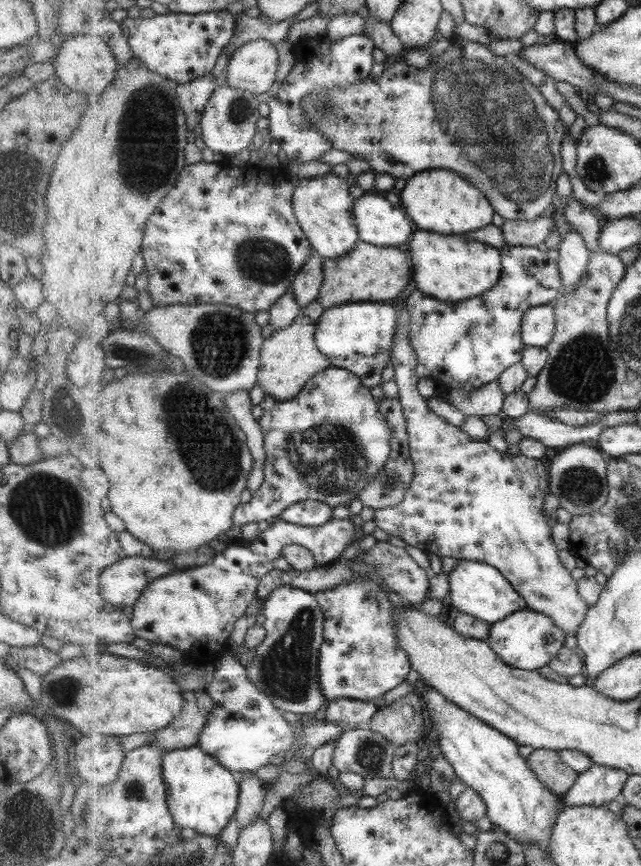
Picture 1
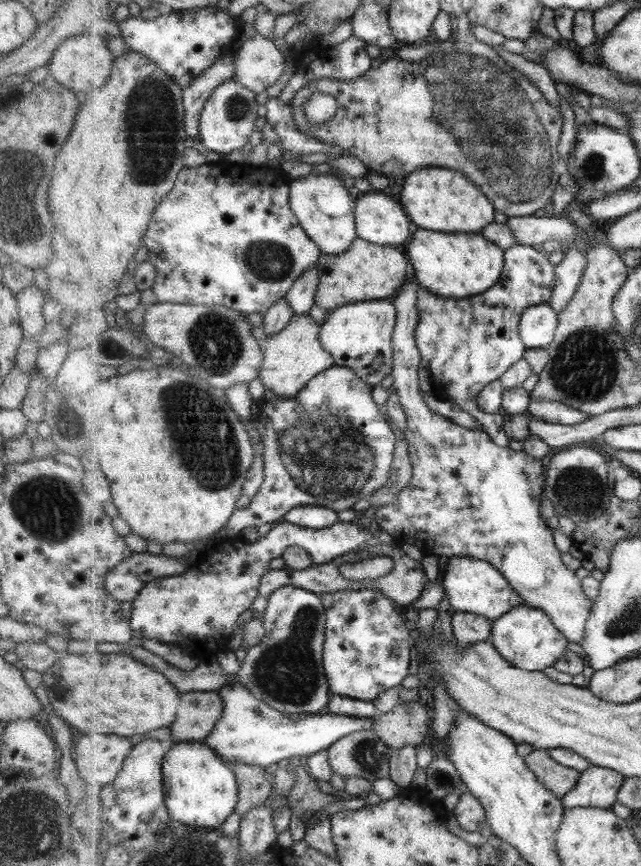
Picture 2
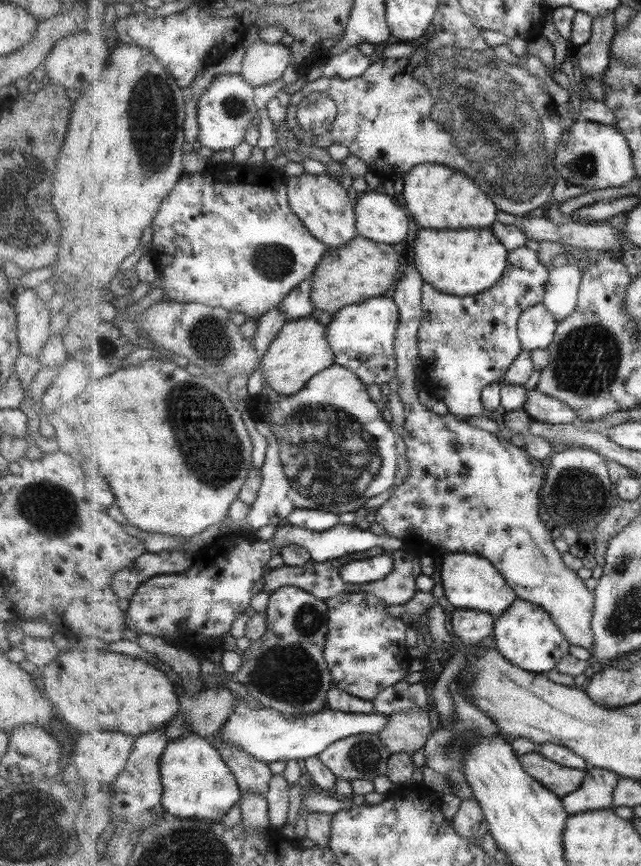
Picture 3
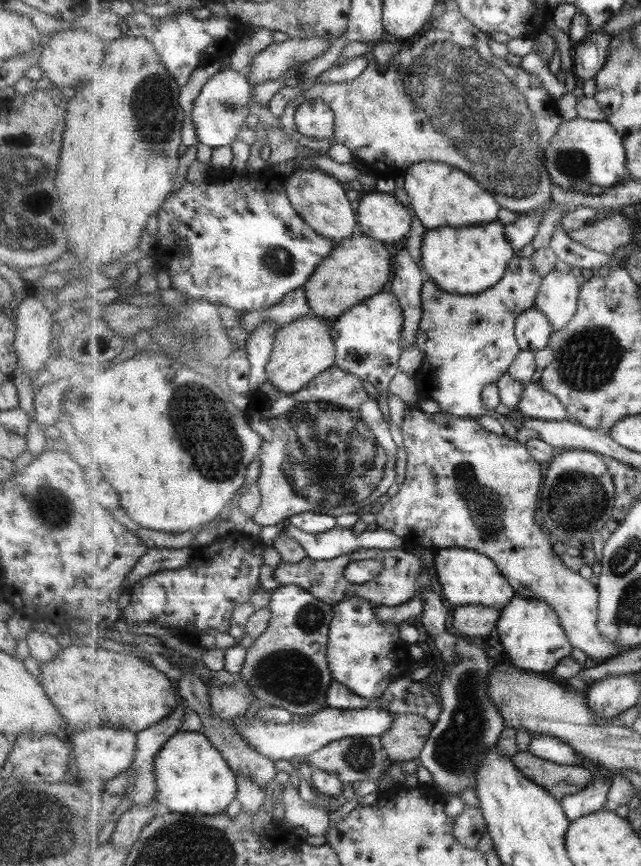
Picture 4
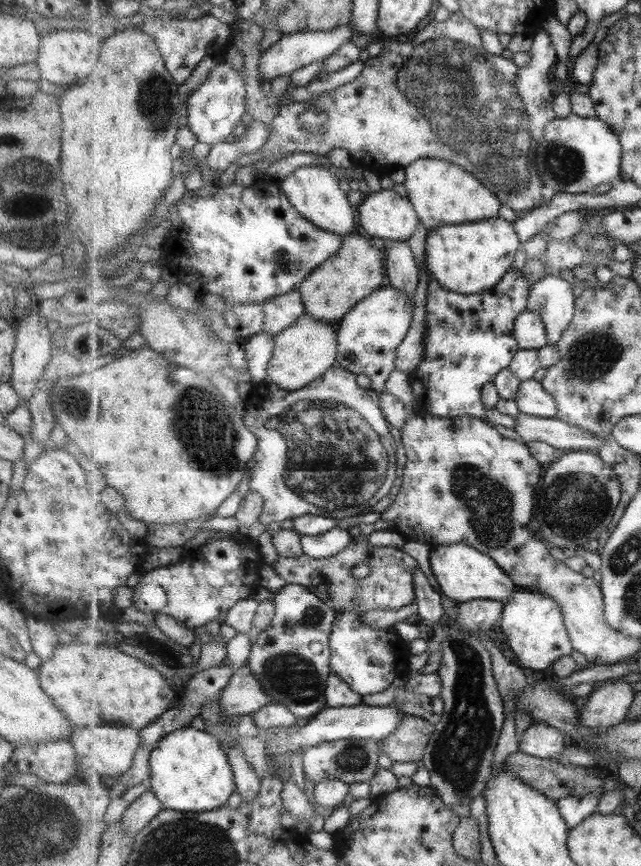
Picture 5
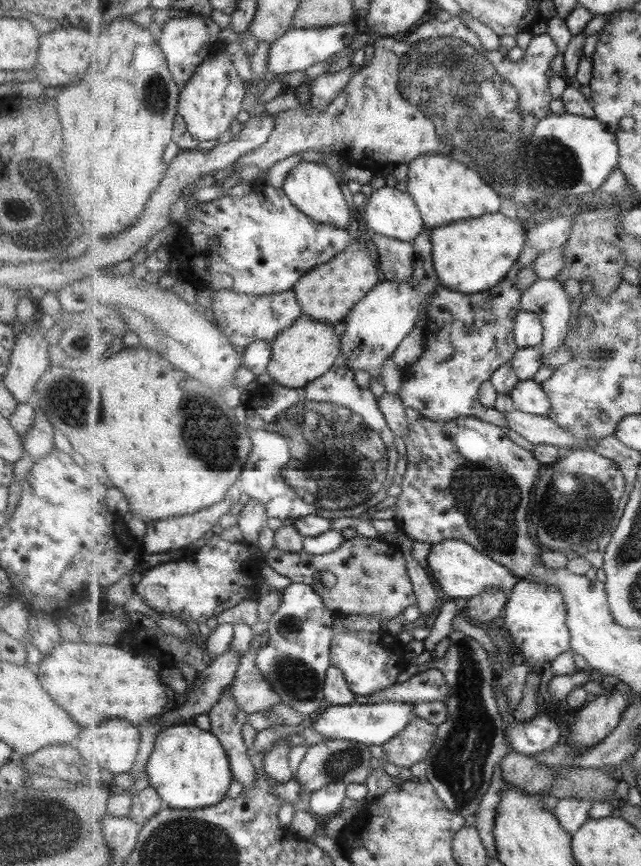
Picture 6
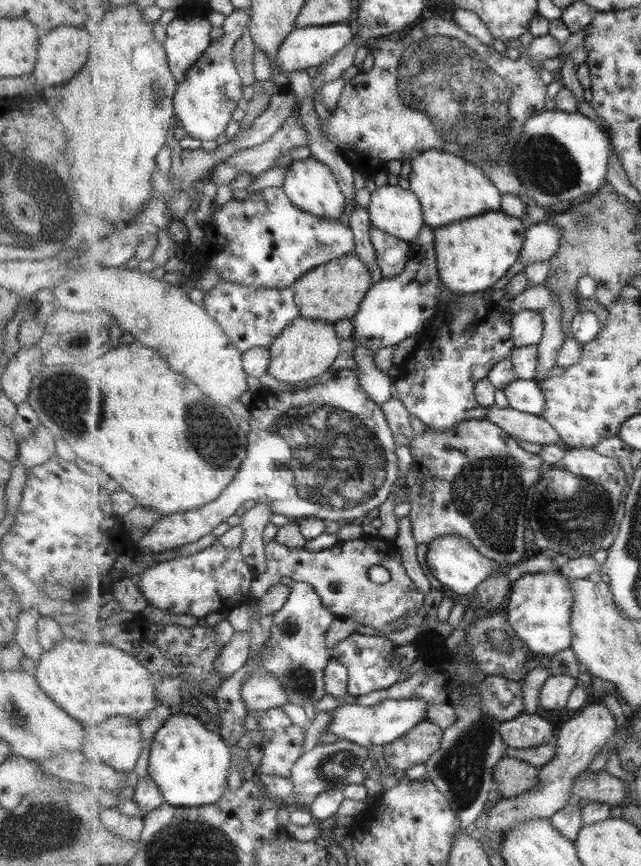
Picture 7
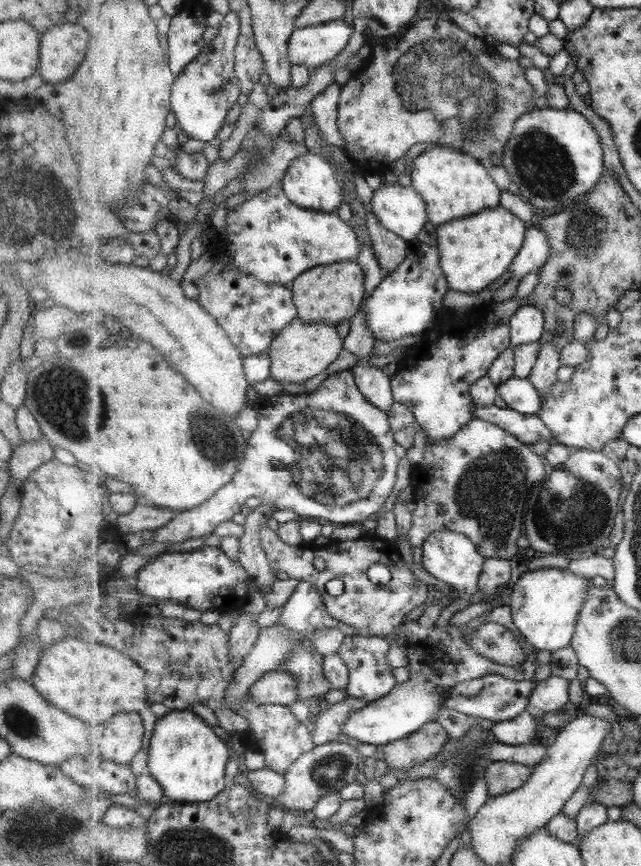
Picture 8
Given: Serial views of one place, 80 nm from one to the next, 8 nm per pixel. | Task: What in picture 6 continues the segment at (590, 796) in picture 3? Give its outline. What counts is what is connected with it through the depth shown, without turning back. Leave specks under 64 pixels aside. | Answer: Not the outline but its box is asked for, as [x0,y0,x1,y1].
[554,798,593,836]

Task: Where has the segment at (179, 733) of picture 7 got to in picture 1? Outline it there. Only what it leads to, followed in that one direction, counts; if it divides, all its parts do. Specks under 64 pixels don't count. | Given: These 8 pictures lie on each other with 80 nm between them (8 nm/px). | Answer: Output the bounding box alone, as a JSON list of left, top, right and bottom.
[163,746,240,838]

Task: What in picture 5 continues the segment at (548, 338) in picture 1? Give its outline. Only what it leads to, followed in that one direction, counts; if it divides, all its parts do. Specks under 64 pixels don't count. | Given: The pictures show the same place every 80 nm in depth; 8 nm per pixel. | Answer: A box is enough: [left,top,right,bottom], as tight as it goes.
[514,310,548,350]

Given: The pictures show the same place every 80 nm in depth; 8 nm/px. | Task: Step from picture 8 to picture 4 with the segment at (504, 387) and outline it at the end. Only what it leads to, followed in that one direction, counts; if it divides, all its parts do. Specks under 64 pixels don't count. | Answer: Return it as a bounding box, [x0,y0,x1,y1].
[516,382,567,421]

